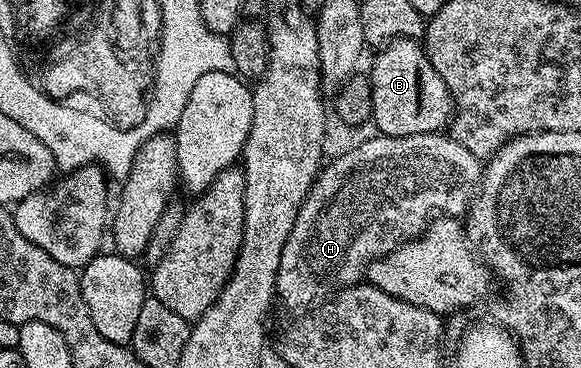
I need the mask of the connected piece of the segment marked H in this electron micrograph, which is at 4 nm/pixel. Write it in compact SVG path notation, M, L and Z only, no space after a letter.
M432 131L407 137L377 133L374 136L343 152L334 163L326 162L322 166L289 234L293 238L293 251L305 247L305 265L299 279L309 279L309 293L315 293L317 301L319 293L333 297L344 288L356 287L366 278L372 260L382 259L401 244L418 238L434 217L464 216L481 182L482 160L467 153L448 133Z

